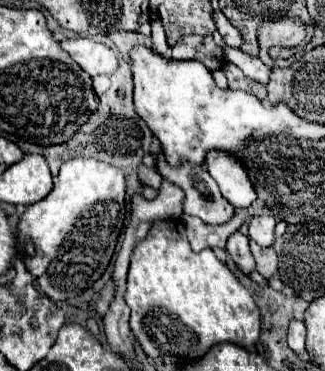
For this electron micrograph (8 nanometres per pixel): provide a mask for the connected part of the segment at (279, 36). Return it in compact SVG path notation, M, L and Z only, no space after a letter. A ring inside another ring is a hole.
M280 18L276 22L266 22L258 26L258 44L268 50L272 46L294 48L306 36L306 24L300 18Z

